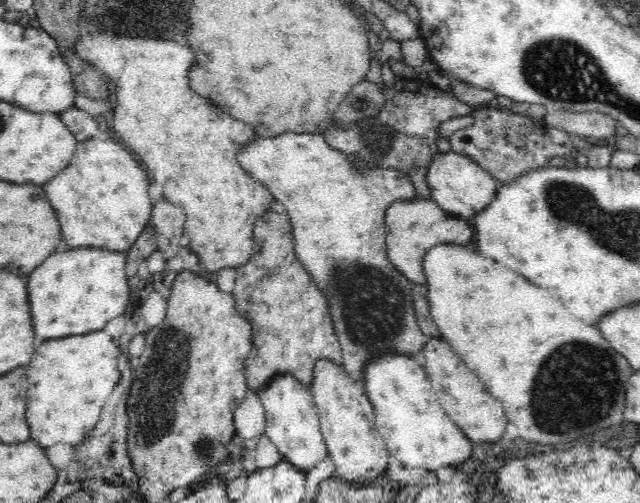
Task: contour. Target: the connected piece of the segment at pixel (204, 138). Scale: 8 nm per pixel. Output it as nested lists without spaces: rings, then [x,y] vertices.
[[[88,33],[86,36],[80,36],[75,42],[75,47],[78,56],[86,59],[96,70],[100,71],[106,78],[106,81],[111,85],[112,99],[110,104],[113,107],[113,118],[109,124],[114,130],[120,134],[120,138],[124,140],[124,144],[130,148],[130,152],[144,164],[144,168],[152,174],[152,178],[156,182],[162,184],[164,188],[164,198],[170,198],[168,202],[174,202],[174,204],[180,204],[186,212],[185,229],[181,236],[181,242],[184,245],[190,245],[190,248],[198,255],[200,264],[208,272],[218,272],[226,267],[242,267],[250,261],[252,253],[254,252],[255,240],[253,230],[255,227],[256,219],[262,216],[263,212],[280,208],[272,193],[261,184],[260,181],[250,176],[250,173],[246,172],[238,160],[236,160],[236,152],[238,148],[252,140],[254,138],[254,130],[244,124],[242,120],[236,120],[232,118],[230,114],[226,114],[224,110],[216,108],[208,98],[202,98],[198,94],[194,94],[190,88],[188,88],[188,68],[194,64],[194,52],[190,52],[190,48],[182,48],[180,44],[170,44],[170,40],[150,40],[150,38],[130,38],[130,36],[116,36],[116,34],[98,34]]]

